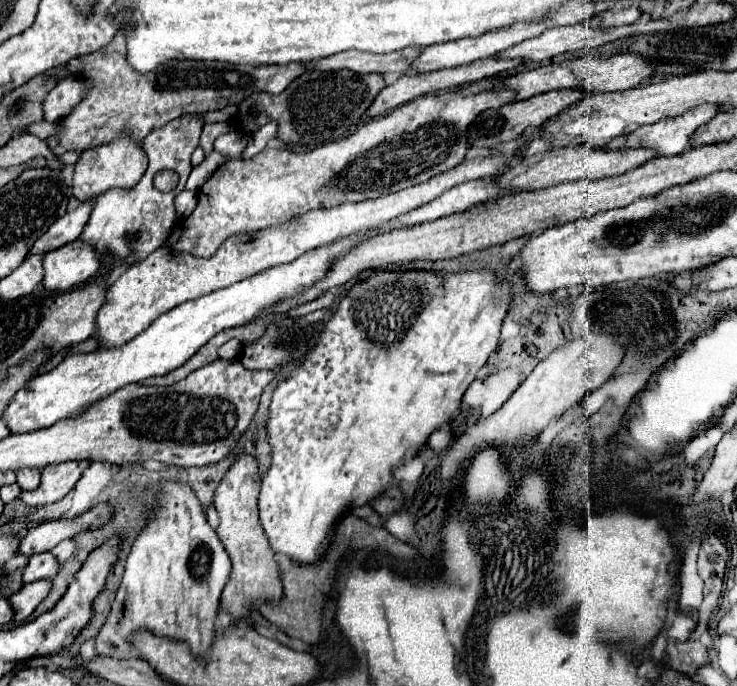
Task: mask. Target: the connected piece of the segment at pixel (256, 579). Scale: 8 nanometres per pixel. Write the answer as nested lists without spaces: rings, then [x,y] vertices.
[[[239,452],[223,480],[215,490],[215,508],[219,514],[217,534],[233,562],[231,578],[221,594],[221,608],[229,612],[235,622],[241,622],[249,616],[249,610],[255,608],[253,602],[277,602],[283,596],[283,584],[279,566],[275,562],[275,552],[269,546],[269,540],[259,522],[257,498],[261,488],[261,476],[257,470],[257,460],[253,454]]]

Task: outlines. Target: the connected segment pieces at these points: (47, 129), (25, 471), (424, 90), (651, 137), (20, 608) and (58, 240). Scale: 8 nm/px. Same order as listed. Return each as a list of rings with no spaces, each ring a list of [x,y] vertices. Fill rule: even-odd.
[[[41,120],[41,122],[33,122],[33,124],[29,124],[27,128],[25,128],[25,132],[27,134],[35,134],[35,136],[39,136],[39,138],[49,138],[49,136],[53,136],[57,130],[55,130],[57,126],[55,124],[49,124],[49,122],[45,122],[45,120]]]
[[[21,468],[17,472],[17,484],[21,486],[21,490],[33,490],[33,488],[37,488],[39,480],[41,480],[41,474],[35,468]]]
[[[495,56],[491,58],[483,58],[483,60],[477,60],[477,62],[471,62],[471,64],[465,64],[465,66],[455,66],[455,68],[443,68],[443,70],[435,70],[435,72],[427,72],[427,74],[413,74],[413,76],[401,76],[399,80],[391,82],[385,90],[381,90],[381,94],[375,98],[375,102],[371,104],[369,108],[369,116],[381,116],[405,102],[411,102],[419,96],[425,96],[425,94],[431,94],[431,92],[439,92],[439,90],[447,90],[447,88],[457,88],[457,86],[463,86],[463,84],[471,84],[471,82],[477,82],[477,80],[483,80],[483,78],[489,78],[489,76],[495,76],[499,72],[505,72],[505,70],[513,70],[521,64],[523,60],[497,60]]]
[[[703,104],[683,116],[667,118],[651,126],[637,128],[627,136],[625,146],[651,146],[651,148],[657,148],[657,156],[681,154],[689,144],[691,134],[709,118],[713,118],[717,112],[719,112],[719,106]]]
[[[47,580],[25,584],[19,590],[19,594],[11,596],[11,600],[9,600],[9,604],[13,608],[13,620],[15,622],[23,622],[27,616],[31,616],[31,612],[49,594],[49,590],[51,590],[51,584]]]
[[[87,200],[87,204],[81,202],[75,210],[67,212],[65,216],[55,220],[51,224],[51,228],[41,238],[35,240],[29,254],[45,254],[45,252],[59,248],[61,244],[69,244],[69,242],[77,240],[89,220],[91,210],[93,210],[93,200]]]

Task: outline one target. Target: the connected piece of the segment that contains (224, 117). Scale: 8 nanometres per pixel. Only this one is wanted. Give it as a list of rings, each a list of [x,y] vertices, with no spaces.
[[[227,106],[227,108],[217,110],[217,112],[207,112],[207,114],[203,114],[203,120],[205,120],[205,124],[211,124],[211,122],[227,122],[235,114],[235,108],[237,106]]]

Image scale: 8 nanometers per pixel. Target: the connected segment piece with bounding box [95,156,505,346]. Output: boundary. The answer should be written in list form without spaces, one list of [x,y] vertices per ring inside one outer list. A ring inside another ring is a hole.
[[[497,156],[465,160],[457,168],[443,172],[439,176],[433,176],[429,182],[423,182],[413,188],[405,188],[405,190],[391,194],[391,196],[381,196],[377,200],[363,200],[363,202],[355,202],[355,204],[341,204],[331,210],[313,210],[313,212],[297,216],[285,224],[279,224],[279,226],[271,226],[271,228],[251,232],[251,234],[233,236],[211,258],[197,258],[197,256],[189,256],[187,252],[175,252],[167,244],[159,246],[147,258],[143,258],[141,262],[135,262],[131,268],[127,268],[127,272],[123,272],[111,284],[111,288],[107,292],[107,304],[99,310],[99,316],[97,316],[99,330],[95,336],[101,338],[101,346],[125,344],[133,336],[141,334],[163,312],[167,312],[187,300],[193,300],[193,298],[205,296],[209,292],[215,292],[219,288],[231,286],[231,284],[245,280],[253,274],[259,274],[267,268],[293,262],[303,252],[327,246],[337,238],[355,234],[359,230],[375,228],[381,222],[389,222],[401,214],[437,198],[447,188],[453,188],[453,186],[467,182],[467,180],[493,176],[495,172],[503,170],[503,166],[505,166],[505,162]]]

